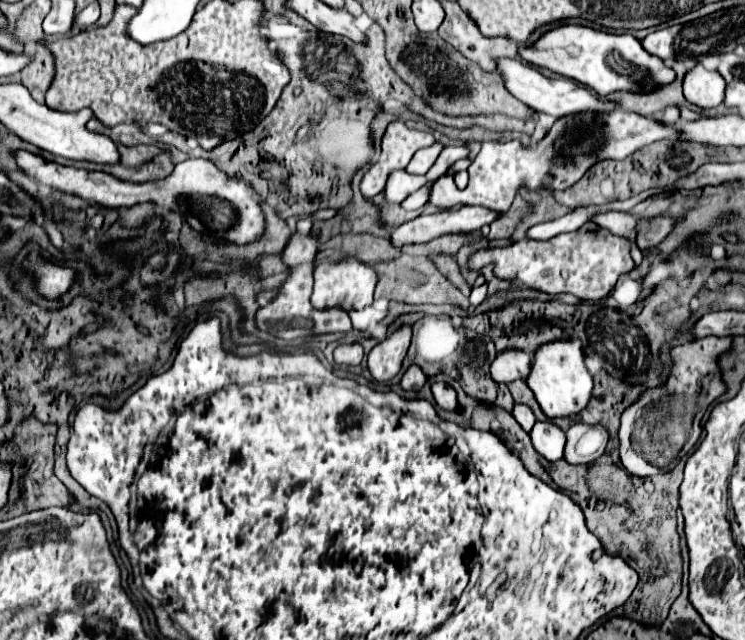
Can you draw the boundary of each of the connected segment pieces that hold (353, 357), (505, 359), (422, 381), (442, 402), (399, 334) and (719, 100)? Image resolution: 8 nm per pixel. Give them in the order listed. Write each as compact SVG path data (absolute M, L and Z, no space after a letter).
M340 345L334 349L334 361L338 365L350 365L350 367L358 367L364 359L364 351L362 347L356 345Z
M504 351L504 353L498 353L498 357L494 359L490 373L492 373L496 383L512 383L518 379L526 381L530 375L530 369L532 369L532 357L526 351Z
M412 365L412 367L404 373L400 387L402 387L404 391L420 391L420 389L426 385L426 381L428 381L428 377L422 373L422 369L416 367L416 365Z
M434 383L432 393L434 393L438 407L442 407L444 411L456 411L458 401L456 401L456 391L452 387L448 387L444 383Z
M402 327L370 351L368 369L376 381L388 383L392 377L396 377L400 373L402 361L410 347L410 337L412 337L412 329Z
M700 63L684 79L684 97L702 107L718 107L724 103L726 81L718 71L708 71Z

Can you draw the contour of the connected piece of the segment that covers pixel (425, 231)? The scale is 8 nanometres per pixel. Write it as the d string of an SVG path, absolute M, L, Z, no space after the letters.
M460 207L452 211L440 211L436 215L422 215L414 221L402 223L394 229L390 241L396 249L404 245L428 243L434 237L458 231L478 231L484 225L494 221L494 211L486 211L486 207Z

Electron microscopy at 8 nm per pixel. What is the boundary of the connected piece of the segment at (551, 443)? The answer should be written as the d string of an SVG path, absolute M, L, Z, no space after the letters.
M536 421L534 431L530 431L532 437L532 445L534 449L546 457L550 463L562 461L564 459L564 445L566 445L566 435L562 429L558 429L554 423L550 421Z

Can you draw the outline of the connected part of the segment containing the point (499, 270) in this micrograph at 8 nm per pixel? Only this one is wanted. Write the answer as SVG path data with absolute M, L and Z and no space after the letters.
M584 223L578 231L562 233L548 241L522 239L510 247L486 247L470 255L466 267L468 271L480 273L488 263L494 265L494 275L506 279L508 283L520 281L526 287L538 289L548 295L570 293L580 301L600 301L618 283L620 275L630 273L636 265L630 257L632 243L626 237L612 235L608 229L596 223Z

